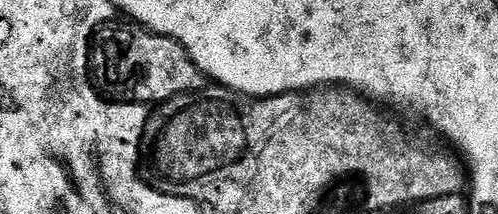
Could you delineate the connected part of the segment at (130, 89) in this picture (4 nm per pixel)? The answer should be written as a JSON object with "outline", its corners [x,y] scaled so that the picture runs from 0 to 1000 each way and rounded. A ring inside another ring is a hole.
{"outline":[[[223,103],[199,131],[185,173],[177,332],[207,435],[223,430],[213,439],[245,477],[315,495],[408,407],[406,336],[361,196],[299,150],[283,112],[237,107]]]}

